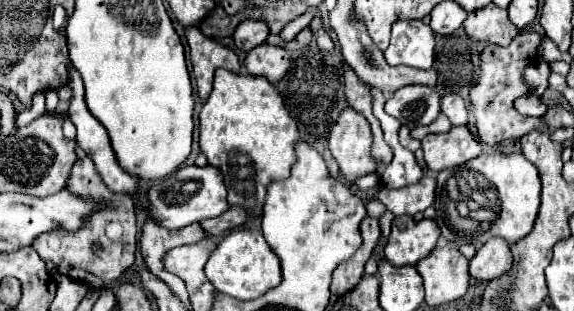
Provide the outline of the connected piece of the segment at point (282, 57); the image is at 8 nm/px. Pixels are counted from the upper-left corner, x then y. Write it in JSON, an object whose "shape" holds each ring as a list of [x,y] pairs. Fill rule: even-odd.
{"shape":[[[269,43],[257,45],[245,57],[245,69],[253,75],[263,75],[271,83],[277,83],[289,69],[289,51]]]}

